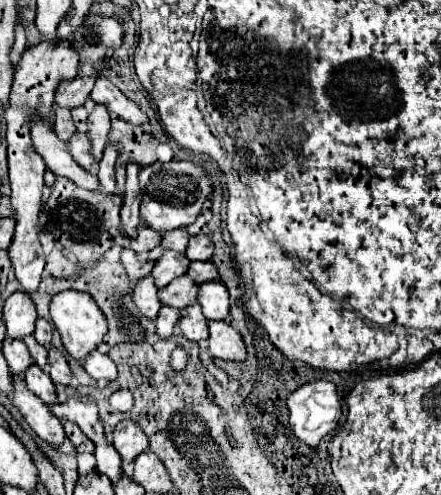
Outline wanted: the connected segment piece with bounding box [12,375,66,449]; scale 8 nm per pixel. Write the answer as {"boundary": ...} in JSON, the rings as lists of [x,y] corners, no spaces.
{"boundary":[[[14,375],[14,399],[12,399],[12,403],[14,403],[14,407],[20,409],[26,423],[32,427],[32,431],[42,441],[46,441],[54,449],[60,449],[60,445],[66,437],[60,419],[50,411],[48,405],[44,405],[40,401],[40,397],[32,395],[32,391],[28,391],[26,383],[16,375]]]}

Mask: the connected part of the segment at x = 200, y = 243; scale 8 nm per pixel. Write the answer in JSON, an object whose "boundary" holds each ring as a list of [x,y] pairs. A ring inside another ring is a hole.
{"boundary":[[[208,235],[190,237],[188,249],[186,249],[186,257],[190,261],[210,261],[212,253],[214,253],[214,245],[212,245],[212,241],[210,241]]]}

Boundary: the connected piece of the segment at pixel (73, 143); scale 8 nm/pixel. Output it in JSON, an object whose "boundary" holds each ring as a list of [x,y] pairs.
{"boundary":[[[74,133],[72,139],[68,141],[70,155],[76,159],[76,163],[84,169],[90,169],[92,165],[92,155],[90,155],[90,139],[84,133]]]}

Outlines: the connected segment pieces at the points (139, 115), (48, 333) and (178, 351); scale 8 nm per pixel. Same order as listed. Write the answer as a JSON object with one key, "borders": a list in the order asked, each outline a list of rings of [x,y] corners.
{"borders":[[[[98,75],[96,79],[96,85],[94,85],[94,91],[90,93],[90,99],[98,105],[104,105],[108,107],[108,111],[116,113],[120,119],[124,121],[130,121],[134,125],[138,123],[144,123],[148,121],[148,117],[140,111],[140,107],[130,101],[114,83],[110,83],[104,75]]],[[[38,319],[36,321],[36,331],[34,331],[34,337],[40,345],[48,347],[50,345],[50,339],[52,339],[52,325],[46,321],[46,319]]],[[[176,347],[170,357],[170,363],[172,363],[172,369],[176,369],[176,373],[180,373],[188,363],[188,351],[184,347]]]]}

